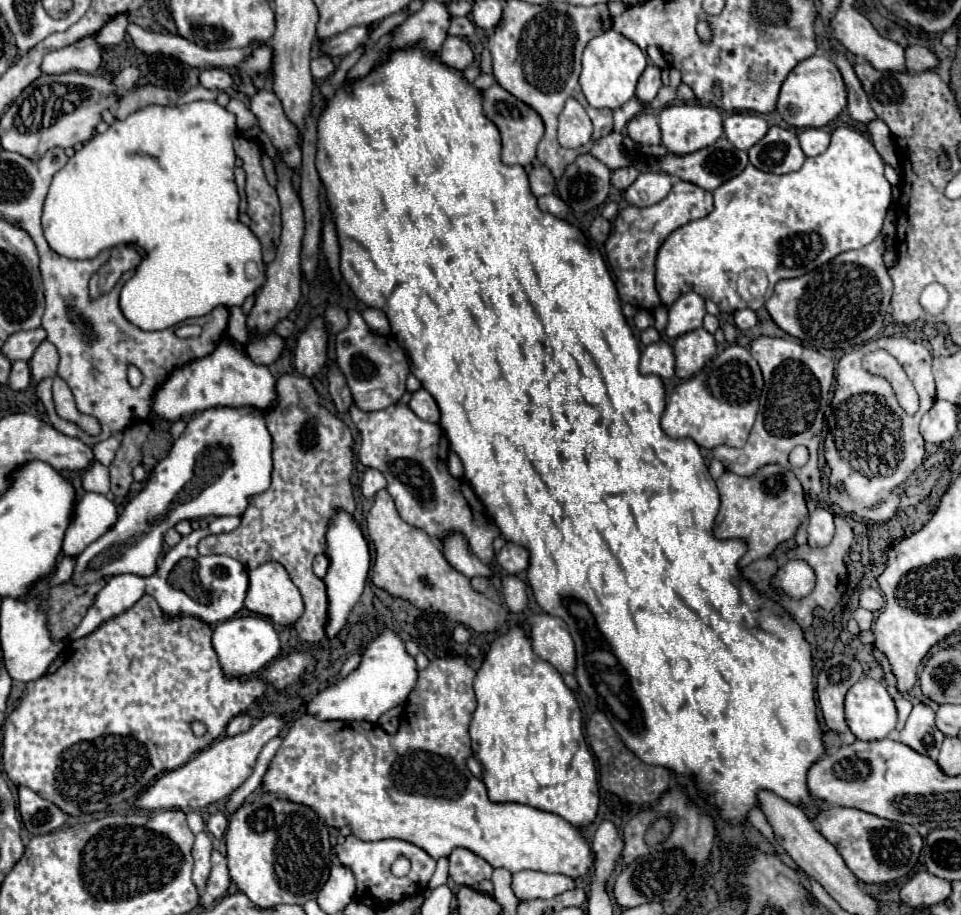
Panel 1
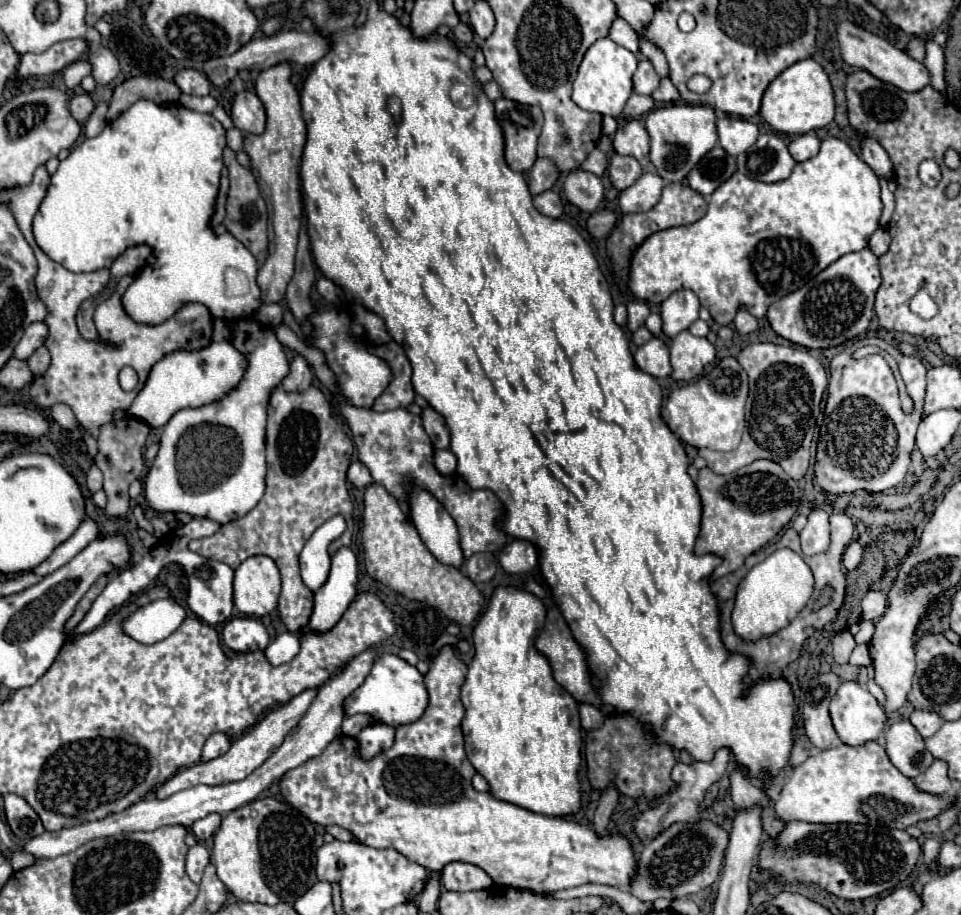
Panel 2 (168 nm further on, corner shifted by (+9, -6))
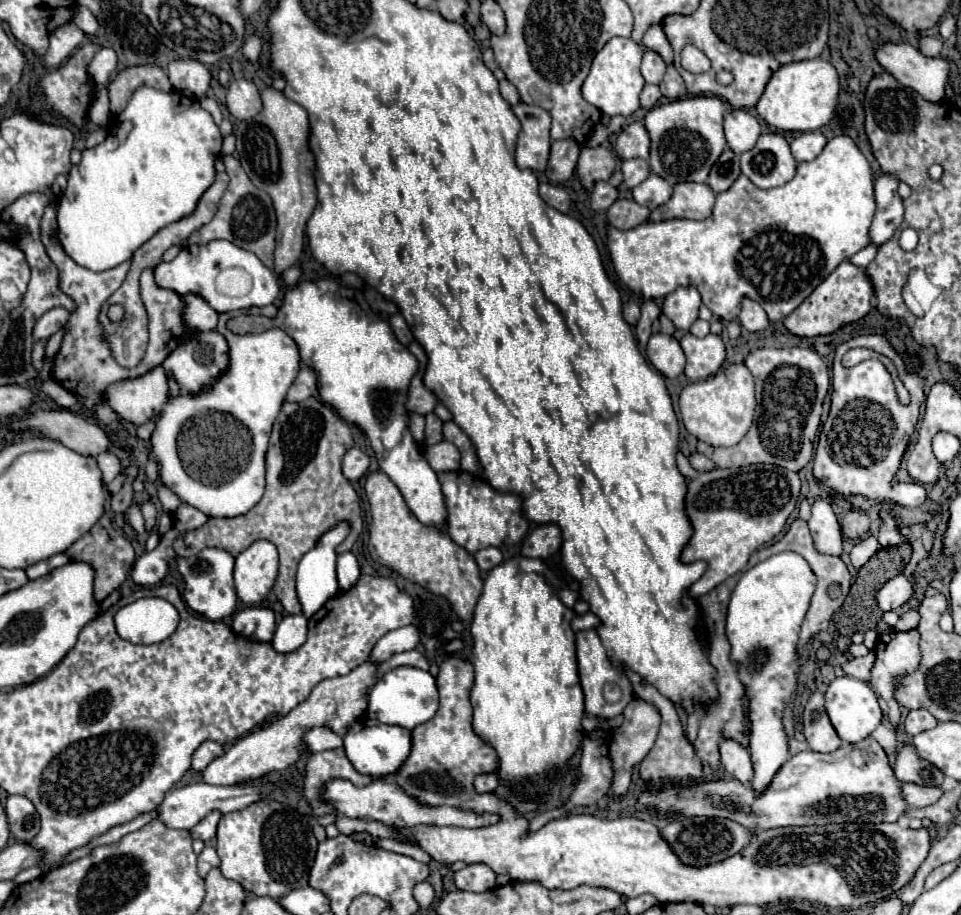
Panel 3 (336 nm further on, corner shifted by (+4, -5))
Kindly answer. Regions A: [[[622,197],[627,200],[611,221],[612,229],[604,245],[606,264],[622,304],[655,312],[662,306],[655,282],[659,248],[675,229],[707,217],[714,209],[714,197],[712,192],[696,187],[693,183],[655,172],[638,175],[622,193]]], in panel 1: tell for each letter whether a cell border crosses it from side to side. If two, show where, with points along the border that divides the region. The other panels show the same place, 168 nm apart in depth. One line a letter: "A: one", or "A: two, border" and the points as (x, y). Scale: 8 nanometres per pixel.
A: two, border (675, 180), (671, 185), (670, 191), (656, 203), (644, 207), (629, 203), (625, 205)

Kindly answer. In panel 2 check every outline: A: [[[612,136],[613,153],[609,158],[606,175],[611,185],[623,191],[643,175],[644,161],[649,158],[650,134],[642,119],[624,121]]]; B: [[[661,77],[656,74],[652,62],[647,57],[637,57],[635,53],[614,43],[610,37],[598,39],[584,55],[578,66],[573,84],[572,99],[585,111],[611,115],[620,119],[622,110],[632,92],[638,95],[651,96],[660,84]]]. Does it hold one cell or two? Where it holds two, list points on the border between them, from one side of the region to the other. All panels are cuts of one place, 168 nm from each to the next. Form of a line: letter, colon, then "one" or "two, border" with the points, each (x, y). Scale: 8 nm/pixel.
A: two, border (613, 153), (631, 155), (641, 162)
B: two, border (639, 57), (632, 75), (633, 91)

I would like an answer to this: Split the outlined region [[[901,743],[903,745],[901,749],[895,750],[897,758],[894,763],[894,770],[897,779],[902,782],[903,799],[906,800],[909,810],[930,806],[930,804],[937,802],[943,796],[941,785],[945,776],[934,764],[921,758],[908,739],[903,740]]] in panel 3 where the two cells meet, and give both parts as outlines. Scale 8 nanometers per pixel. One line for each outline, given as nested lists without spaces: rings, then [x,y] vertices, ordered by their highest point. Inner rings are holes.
[[[908,739],[903,740],[900,750],[895,750],[896,760],[894,763],[897,779],[902,783],[926,784],[938,787],[943,784],[945,778],[943,772],[934,764],[919,756],[915,747],[912,747]]]
[[[912,782],[902,783],[902,793],[909,810],[930,806],[944,794],[942,786],[932,787]]]

